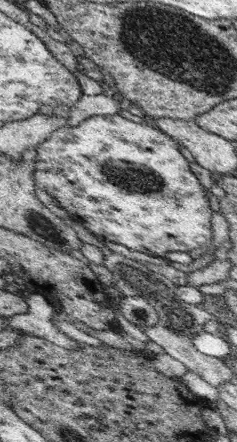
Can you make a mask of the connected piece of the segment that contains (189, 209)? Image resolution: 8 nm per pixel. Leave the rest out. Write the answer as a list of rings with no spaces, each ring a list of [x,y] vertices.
[[[120,115],[110,116],[95,116],[82,121],[77,127],[58,127],[53,131],[44,143],[40,143],[32,152],[31,161],[35,169],[32,176],[36,187],[40,187],[47,191],[54,199],[57,199],[60,206],[67,211],[68,218],[80,222],[80,225],[85,226],[91,233],[97,235],[97,238],[102,241],[112,241],[112,243],[120,243],[128,249],[153,255],[154,257],[166,257],[172,249],[180,249],[180,251],[192,251],[210,244],[212,239],[212,225],[209,224],[209,218],[212,217],[212,209],[209,209],[207,191],[204,190],[202,183],[198,177],[190,170],[190,162],[182,155],[179,145],[171,139],[171,137],[159,130],[158,128],[150,127],[150,125],[142,123],[134,123],[128,121]]]

